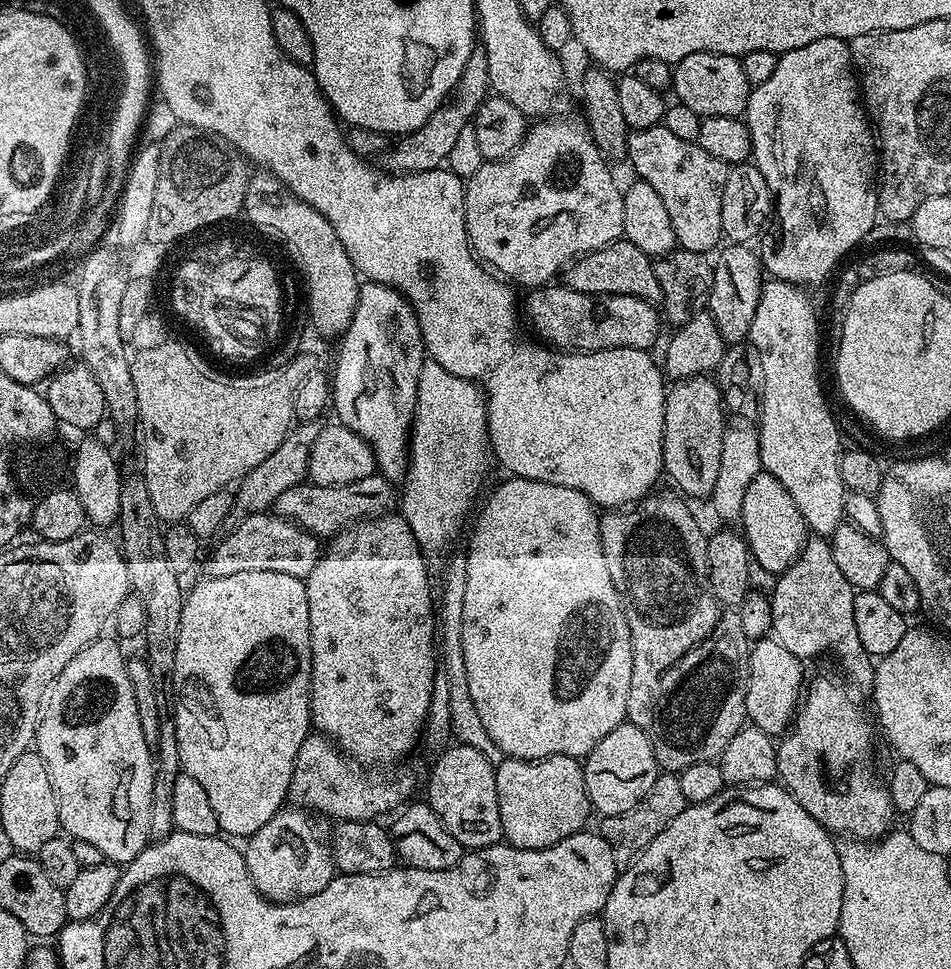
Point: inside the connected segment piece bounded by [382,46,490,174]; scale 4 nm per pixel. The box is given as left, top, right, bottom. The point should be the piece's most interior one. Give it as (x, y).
(424, 150)

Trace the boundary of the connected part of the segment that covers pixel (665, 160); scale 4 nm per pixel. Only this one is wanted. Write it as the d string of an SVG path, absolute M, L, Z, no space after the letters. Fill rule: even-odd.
M663 126L629 131L626 160L632 163L635 175L654 186L661 196L674 225L676 243L683 251L708 254L721 243L722 190L726 190L729 165L714 158L714 154L706 154L699 144L670 134Z

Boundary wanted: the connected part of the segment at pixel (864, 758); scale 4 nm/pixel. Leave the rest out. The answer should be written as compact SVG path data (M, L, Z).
M816 680L813 684L811 681L811 683L807 685L788 731L779 737L776 746L776 774L779 783L791 792L792 797L802 806L802 810L806 810L806 814L813 816L823 828L827 828L828 831L833 834L848 832L844 834L861 842L876 842L887 836L893 827L892 816L894 817L894 807L892 805L892 794L889 785L885 783L885 781L884 784L880 781L880 776L876 773L875 766L872 765L872 724L868 721L867 714L860 709L859 702L851 696L853 693L849 691L847 687L844 688L839 688L832 680Z

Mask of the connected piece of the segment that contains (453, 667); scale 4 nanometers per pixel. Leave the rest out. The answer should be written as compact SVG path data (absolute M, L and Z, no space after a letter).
M458 554L449 562L444 572L444 590L441 594L439 591L438 600L438 652L442 657L442 671L450 685L448 724L459 743L474 746L474 750L486 754L486 758L495 766L504 761L505 754L492 741L490 734L486 734L486 726L482 726L482 718L478 718L474 698L470 698L470 686L466 686L466 658L462 658L462 602L466 602L466 562L463 555Z

